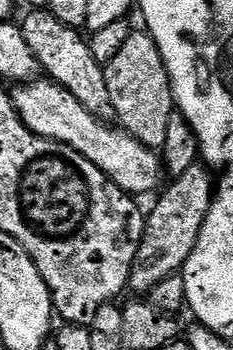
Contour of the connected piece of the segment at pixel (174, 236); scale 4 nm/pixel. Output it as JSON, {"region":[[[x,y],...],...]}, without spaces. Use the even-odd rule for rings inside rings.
{"region":[[[198,162],[190,166],[186,174],[175,177],[171,183],[168,189],[165,187],[155,197],[157,200],[152,213],[150,211],[147,213],[144,221],[144,237],[138,246],[134,266],[130,270],[127,291],[136,292],[132,294],[140,298],[151,294],[154,286],[162,282],[162,278],[170,278],[183,269],[198,242],[198,234],[202,234],[202,226],[210,214],[214,195],[214,176],[203,163]]]}

